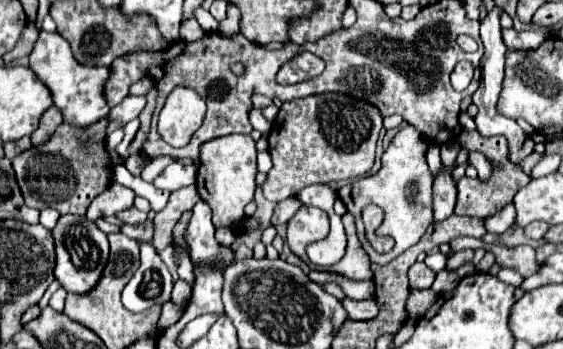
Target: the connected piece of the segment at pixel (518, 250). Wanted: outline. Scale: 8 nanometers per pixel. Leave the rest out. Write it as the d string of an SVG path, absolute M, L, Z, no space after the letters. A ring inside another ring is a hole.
M523 244L523 246L513 246L513 248L501 248L501 246L491 246L491 252L495 254L495 260L503 268L511 268L519 272L523 278L529 278L539 272L541 262L535 258L535 248Z

